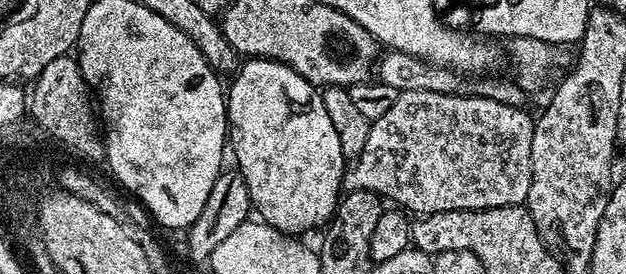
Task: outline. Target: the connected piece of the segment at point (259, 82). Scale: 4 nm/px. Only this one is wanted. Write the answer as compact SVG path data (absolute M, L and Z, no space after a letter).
M247 58L234 77L234 84L231 87L229 84L226 95L226 117L232 124L232 155L234 151L238 162L235 164L248 185L253 210L262 214L259 215L261 222L283 233L310 231L329 224L344 191L348 161L340 149L336 125L332 125L328 109L324 109L322 91L288 65L274 59Z

